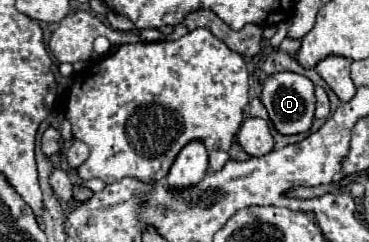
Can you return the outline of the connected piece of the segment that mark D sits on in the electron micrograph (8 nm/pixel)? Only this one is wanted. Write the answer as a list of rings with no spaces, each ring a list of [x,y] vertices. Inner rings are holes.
[[[277,72],[263,82],[261,100],[269,112],[273,126],[281,134],[299,134],[299,132],[307,132],[311,128],[313,112],[315,112],[315,94],[313,92],[315,92],[313,82],[295,72]]]

